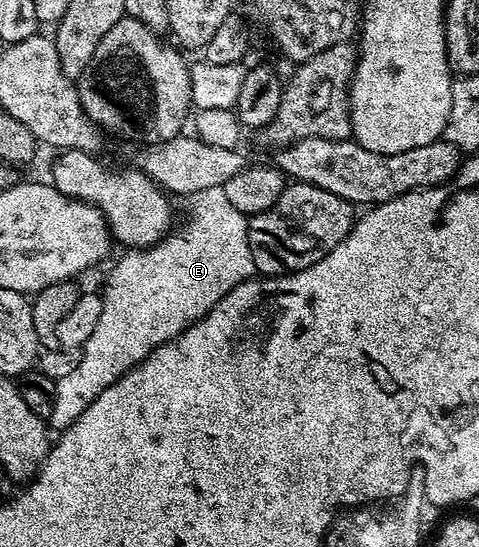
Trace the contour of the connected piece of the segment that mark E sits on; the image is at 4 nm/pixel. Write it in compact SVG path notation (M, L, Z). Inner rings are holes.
M223 186L210 187L206 190L200 190L198 193L189 195L188 202L188 221L181 226L177 232L172 232L168 237L157 239L146 248L137 250L128 250L123 254L124 257L113 266L108 272L108 281L102 287L102 315L98 317L98 326L94 329L94 334L90 334L90 338L85 342L80 352L80 361L77 368L73 372L66 374L66 377L56 381L56 390L52 399L51 414L48 417L48 424L51 429L63 430L72 425L82 414L82 410L88 408L90 402L94 402L94 398L98 398L98 394L102 394L102 390L106 390L106 386L110 386L114 382L118 382L118 378L122 378L130 369L141 364L145 358L150 355L154 349L160 344L166 343L167 340L174 339L177 334L184 332L196 320L201 320L207 312L215 306L230 290L234 290L234 286L238 286L243 280L253 279L257 275L256 263L254 262L254 254L250 254L250 238L248 237L248 217L243 216L238 210L234 210L234 206L230 206L227 201L226 192Z

